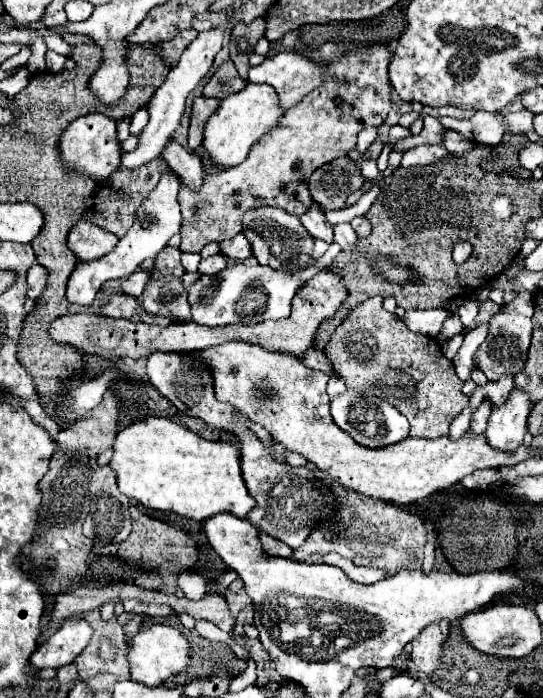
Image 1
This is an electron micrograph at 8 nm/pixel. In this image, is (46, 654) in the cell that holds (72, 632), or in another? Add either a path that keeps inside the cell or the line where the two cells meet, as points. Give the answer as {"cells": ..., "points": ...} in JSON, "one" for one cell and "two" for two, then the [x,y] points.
{"cells":"one","points":[[63,653]]}

